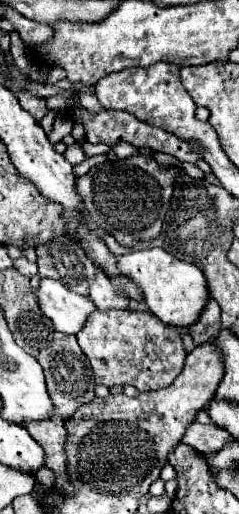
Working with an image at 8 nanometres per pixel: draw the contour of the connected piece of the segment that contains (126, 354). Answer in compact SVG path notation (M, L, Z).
M95 309L85 327L77 333L77 341L93 367L95 383L105 387L125 383L131 383L137 391L157 391L169 387L181 373L187 357L175 327L165 325L151 313L129 309Z

